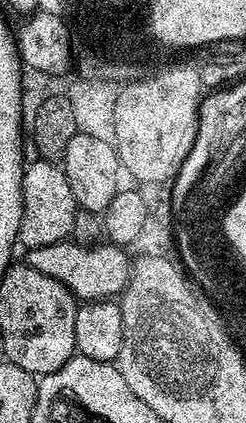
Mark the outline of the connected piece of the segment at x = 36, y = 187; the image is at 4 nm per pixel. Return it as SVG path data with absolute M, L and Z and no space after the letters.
M38 160L28 162L23 168L21 184L21 224L17 239L20 247L27 250L43 248L46 245L66 242L71 238L74 214L77 209L73 188L65 176L62 165L58 162Z

